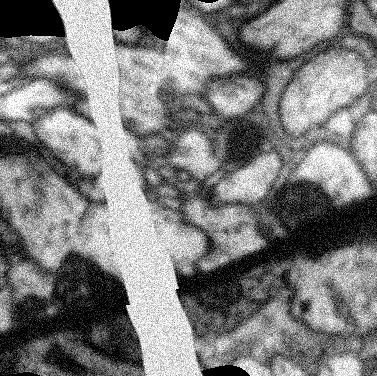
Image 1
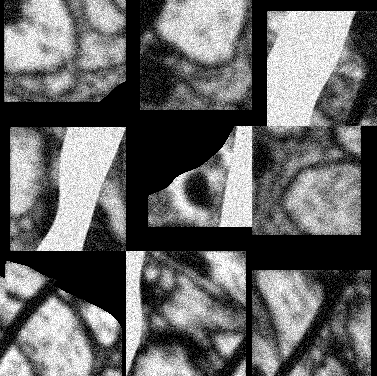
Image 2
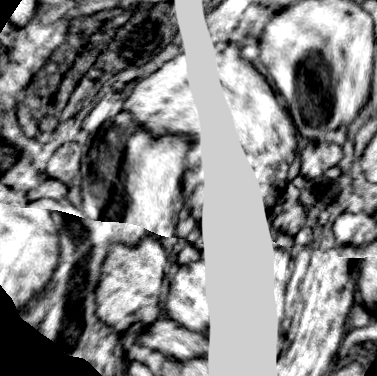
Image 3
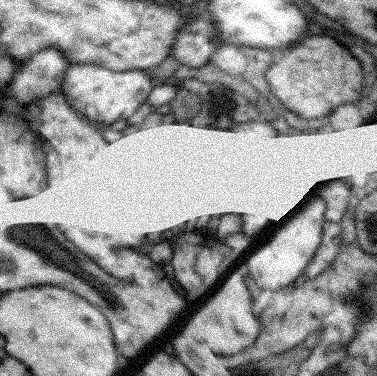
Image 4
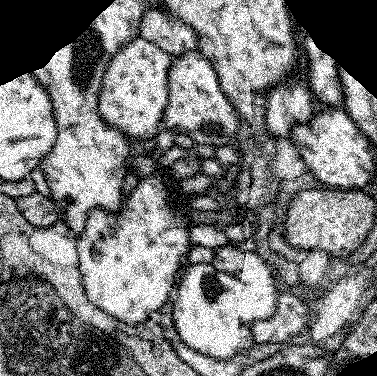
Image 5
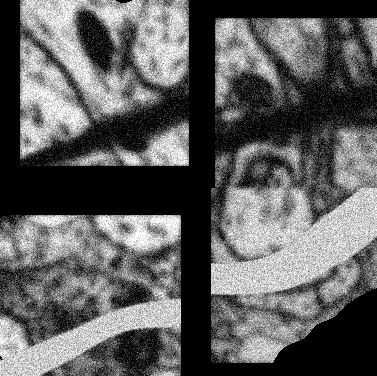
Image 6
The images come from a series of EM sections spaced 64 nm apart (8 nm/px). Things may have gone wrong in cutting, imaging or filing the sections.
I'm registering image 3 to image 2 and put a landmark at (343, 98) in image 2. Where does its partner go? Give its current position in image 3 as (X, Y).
(64, 99)

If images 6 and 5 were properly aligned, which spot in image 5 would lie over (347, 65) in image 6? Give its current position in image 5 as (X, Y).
(301, 55)

